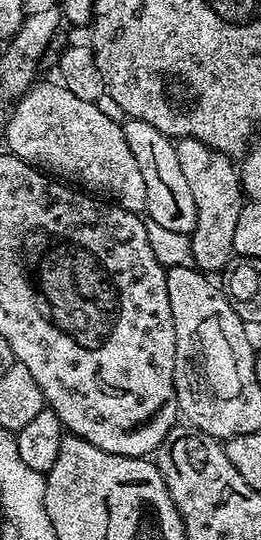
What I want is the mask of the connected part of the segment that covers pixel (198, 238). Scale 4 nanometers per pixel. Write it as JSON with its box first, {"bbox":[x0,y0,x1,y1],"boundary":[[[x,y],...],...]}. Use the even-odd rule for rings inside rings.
{"bbox":[176,138,243,272],"boundary":[[[182,138],[176,143],[179,156],[179,168],[183,168],[183,177],[191,188],[191,196],[195,196],[195,228],[189,235],[192,265],[202,272],[224,271],[229,265],[230,258],[234,257],[233,245],[235,244],[235,228],[239,221],[239,212],[243,205],[241,193],[241,176],[234,159],[230,155],[213,150],[207,144],[194,138]]]}

